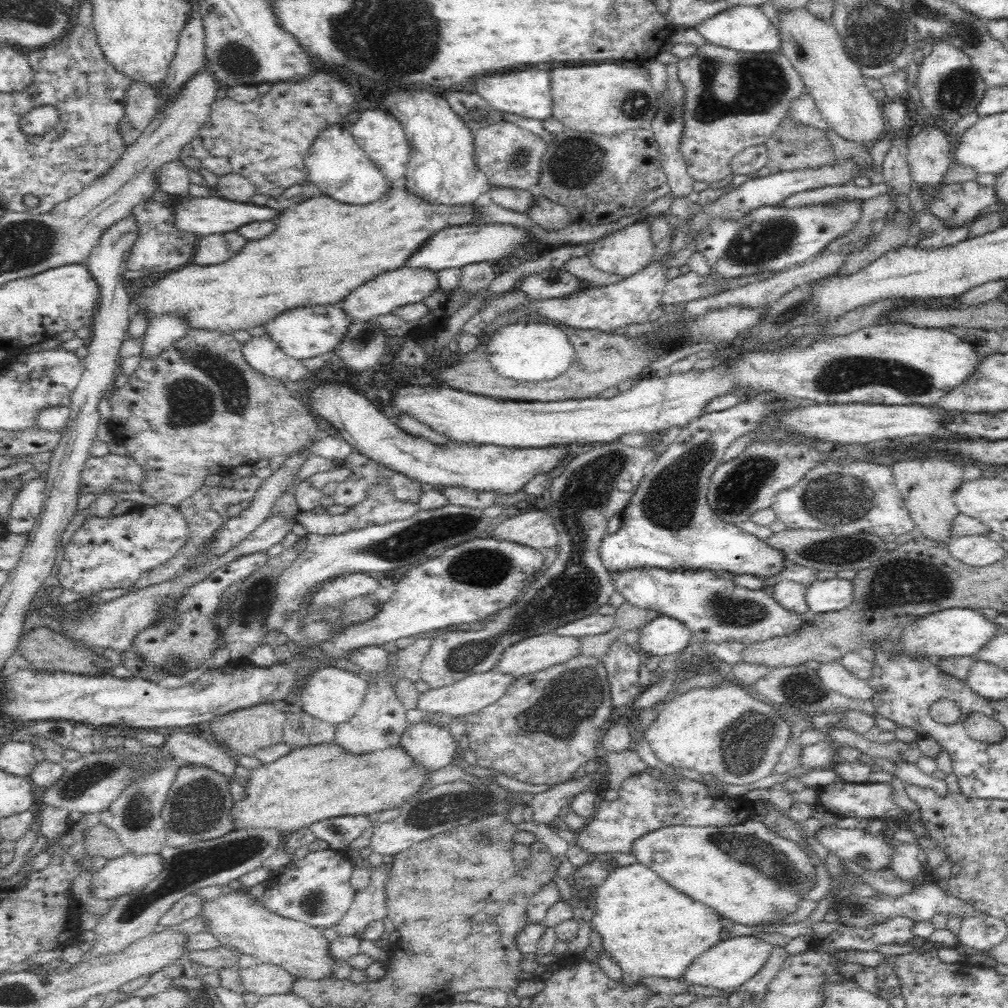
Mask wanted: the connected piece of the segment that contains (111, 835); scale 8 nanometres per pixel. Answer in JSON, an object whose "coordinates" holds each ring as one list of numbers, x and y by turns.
{"coordinates":[[103,821,86,829,82,835,86,852,90,857,104,856,106,860,112,860,128,852,127,848,122,846,118,833]]}

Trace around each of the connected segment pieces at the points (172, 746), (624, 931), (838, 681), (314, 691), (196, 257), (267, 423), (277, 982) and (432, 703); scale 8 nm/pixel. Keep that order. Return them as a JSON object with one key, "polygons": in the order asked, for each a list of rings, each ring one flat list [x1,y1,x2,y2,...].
{"polygons":[[[176,731,166,737,163,746,183,764,207,766,229,779,234,776,237,764,206,733,197,736]],[[638,862,612,867,597,886,590,928,602,937,608,957,624,972,624,984,649,976,680,978,694,960,721,941,721,916,709,906,674,890,651,868]],[[822,662,816,669,825,688,856,700,870,700,875,691,865,680,854,677,844,666,834,662]],[[326,664,310,678,309,684,306,684,302,690,304,706,301,711,336,726,346,723,357,714,358,708,364,704,368,684,369,682,366,682,358,674,352,674,352,672]],[[235,231,199,237,198,248,193,253,191,263,206,265,226,262,236,252,240,252,244,244,246,238,239,236]],[[192,328,184,334,183,338,174,342,172,346,169,346,158,356,153,359,142,359,125,387,121,389,113,387,111,392,106,394,105,398,108,398,112,406,112,417,109,420,114,428,116,439,126,446,128,455,134,457,138,464,141,464,146,470,146,482,140,486,144,494,152,496,158,502,177,506,197,490,200,490,204,486,204,480,207,476,228,475,234,466,240,464,255,464,259,460,267,462,269,459,280,458,306,446,306,444,310,444,310,438,316,436,320,425,319,418,309,409,308,405,304,405,300,398,288,394,286,392,288,388,284,388,282,381,256,372,244,359,242,350,242,345,234,339,233,334,220,334]],[[259,963,257,966,238,968,244,992,258,996,286,994,292,988,295,976,278,965]],[[492,670,472,674,463,680,458,680,458,683,441,688,432,688,427,692,419,693,416,709,427,714,452,716,454,721,456,721,457,719,462,719,465,715,494,704,498,698,503,696,506,688,509,688,514,680,514,676,493,672]]]}

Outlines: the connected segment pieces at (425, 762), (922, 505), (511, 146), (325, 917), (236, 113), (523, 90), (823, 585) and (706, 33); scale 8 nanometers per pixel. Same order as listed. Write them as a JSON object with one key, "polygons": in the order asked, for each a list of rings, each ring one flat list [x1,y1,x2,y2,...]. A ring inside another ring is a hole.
{"polygons":[[[437,724,410,725,404,732,400,745,414,763,424,771,434,771,448,766,455,757,458,742,454,742,448,727]],[[926,456,926,458,906,458,896,460,890,465,895,486,915,522,915,530,946,547,950,542,950,522,956,518,958,507,951,501,954,490,963,482,962,466,944,456]],[[506,121,479,128,472,133,474,137,474,162,476,167,486,175,491,188,512,188,513,190,528,191,537,184,541,177,541,158,548,148,548,143,544,139]],[[328,848,309,852,284,872,274,875,259,901,270,912,284,918,319,928,334,927,350,908,356,891,350,884,350,874,355,866,346,858,347,850]],[[327,69,314,70,302,76,302,80,278,80,268,92,244,104,228,96,216,99,208,120,196,136,182,146,178,160,226,157,232,165,232,173,250,180,258,194,278,198,290,186,307,180,305,158,312,143,325,128,346,124,346,116,352,108,352,90]],[[526,68,526,70,514,70,510,74,482,76,476,82,476,93,501,113,509,112,524,118,537,118,538,120,546,120,553,116,551,80,549,72,546,70]],[[838,577,814,580,804,585,804,600,808,605,806,616,843,609,852,600,852,581]],[[738,5,726,8,714,16,708,16,706,20,692,26,706,43,742,52,774,52,781,48,781,40,778,30,760,7]]]}

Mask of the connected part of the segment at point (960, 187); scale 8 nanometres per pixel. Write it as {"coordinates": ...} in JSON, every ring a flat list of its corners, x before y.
{"coordinates":[[976,181,942,185,930,204,929,212,946,223,945,228,961,227,975,221,984,208,998,203,995,186,982,186]]}

